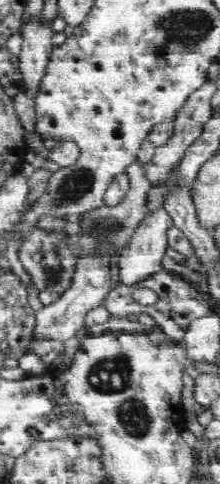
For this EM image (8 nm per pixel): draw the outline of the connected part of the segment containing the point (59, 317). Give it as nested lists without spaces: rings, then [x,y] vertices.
[[[79,255],[75,266],[72,284],[68,290],[60,295],[60,299],[53,304],[43,306],[35,312],[35,330],[32,344],[38,340],[67,341],[74,338],[77,332],[85,327],[85,319],[92,308],[104,304],[109,292],[114,287],[111,283],[110,256]]]

